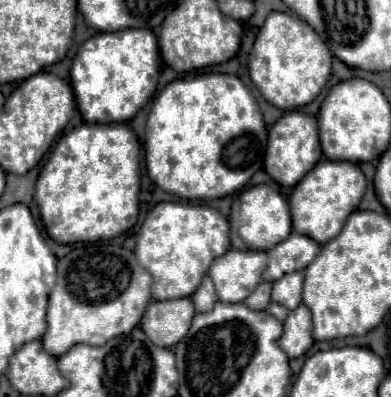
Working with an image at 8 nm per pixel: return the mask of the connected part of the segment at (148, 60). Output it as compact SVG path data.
M126 28L88 38L74 56L70 84L84 122L126 122L156 92L160 68L158 42L152 30Z

